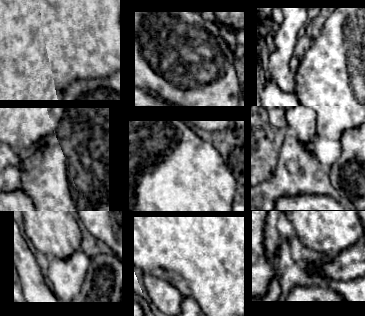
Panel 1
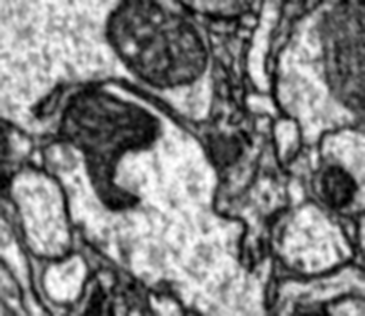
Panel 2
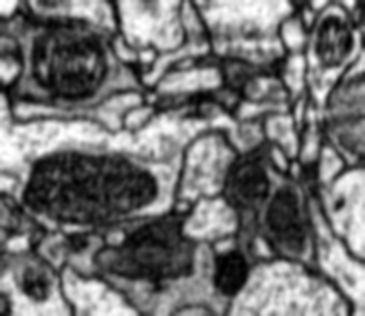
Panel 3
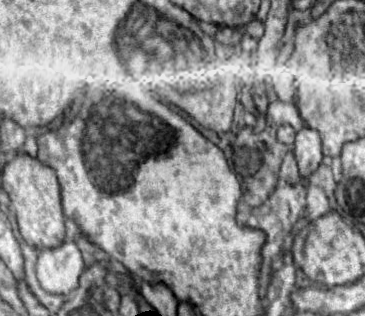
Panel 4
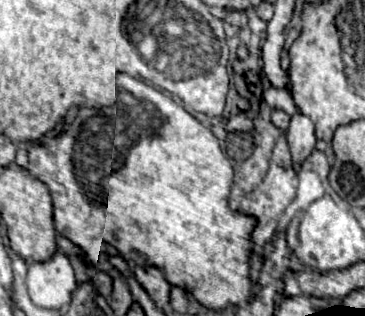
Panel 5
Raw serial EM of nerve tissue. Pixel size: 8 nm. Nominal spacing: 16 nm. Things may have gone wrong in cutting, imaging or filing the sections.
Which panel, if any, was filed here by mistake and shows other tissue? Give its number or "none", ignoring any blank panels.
3

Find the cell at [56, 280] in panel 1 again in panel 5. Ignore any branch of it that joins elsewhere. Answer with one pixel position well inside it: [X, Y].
[51, 283]

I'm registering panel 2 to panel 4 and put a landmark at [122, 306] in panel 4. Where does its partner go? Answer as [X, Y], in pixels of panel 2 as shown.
[128, 315]

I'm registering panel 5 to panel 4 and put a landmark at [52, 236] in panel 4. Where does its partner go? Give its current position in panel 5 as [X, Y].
[43, 251]

